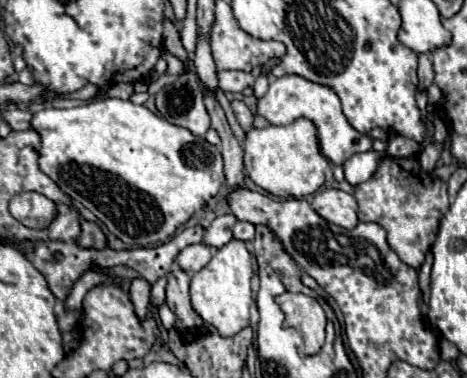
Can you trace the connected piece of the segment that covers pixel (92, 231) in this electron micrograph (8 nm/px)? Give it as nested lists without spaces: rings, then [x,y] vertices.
[[[82,221],[82,235],[78,239],[78,245],[102,249],[102,247],[106,247],[106,237],[104,237],[104,233],[94,223]]]

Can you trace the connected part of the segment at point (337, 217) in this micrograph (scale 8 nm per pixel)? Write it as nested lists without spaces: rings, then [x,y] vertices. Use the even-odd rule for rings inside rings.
[[[322,189],[312,199],[312,209],[326,221],[344,229],[354,229],[358,223],[358,203],[350,193],[340,189]]]

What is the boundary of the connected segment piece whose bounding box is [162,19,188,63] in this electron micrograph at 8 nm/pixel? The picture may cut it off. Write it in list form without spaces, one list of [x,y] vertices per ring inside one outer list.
[[[164,19],[164,35],[162,35],[162,41],[164,41],[164,49],[176,57],[180,57],[184,63],[188,61],[186,59],[186,51],[182,47],[182,41],[180,41],[180,33],[178,29],[174,27],[174,23],[170,23],[168,19]]]

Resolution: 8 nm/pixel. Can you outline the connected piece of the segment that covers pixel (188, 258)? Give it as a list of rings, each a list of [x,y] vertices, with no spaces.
[[[198,243],[198,245],[190,245],[188,249],[182,249],[176,257],[176,263],[180,265],[182,271],[194,275],[196,271],[200,271],[200,267],[206,267],[210,259],[212,259],[212,249]]]

